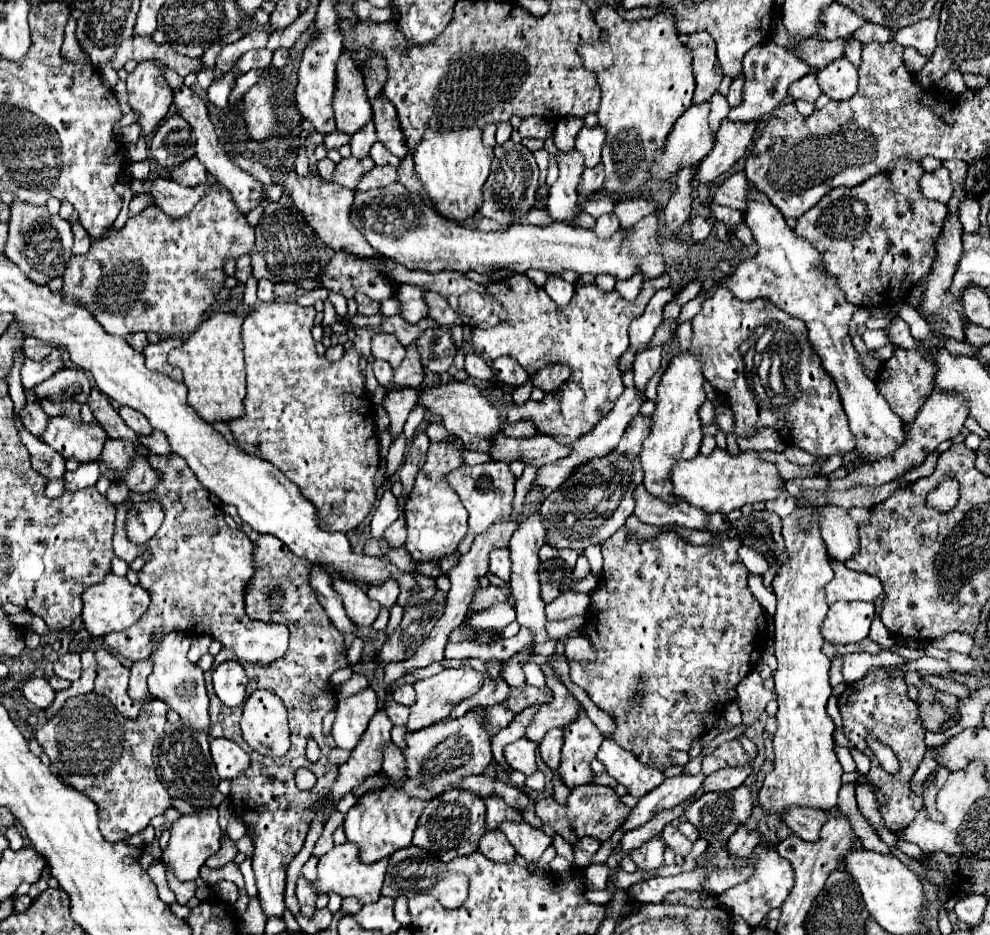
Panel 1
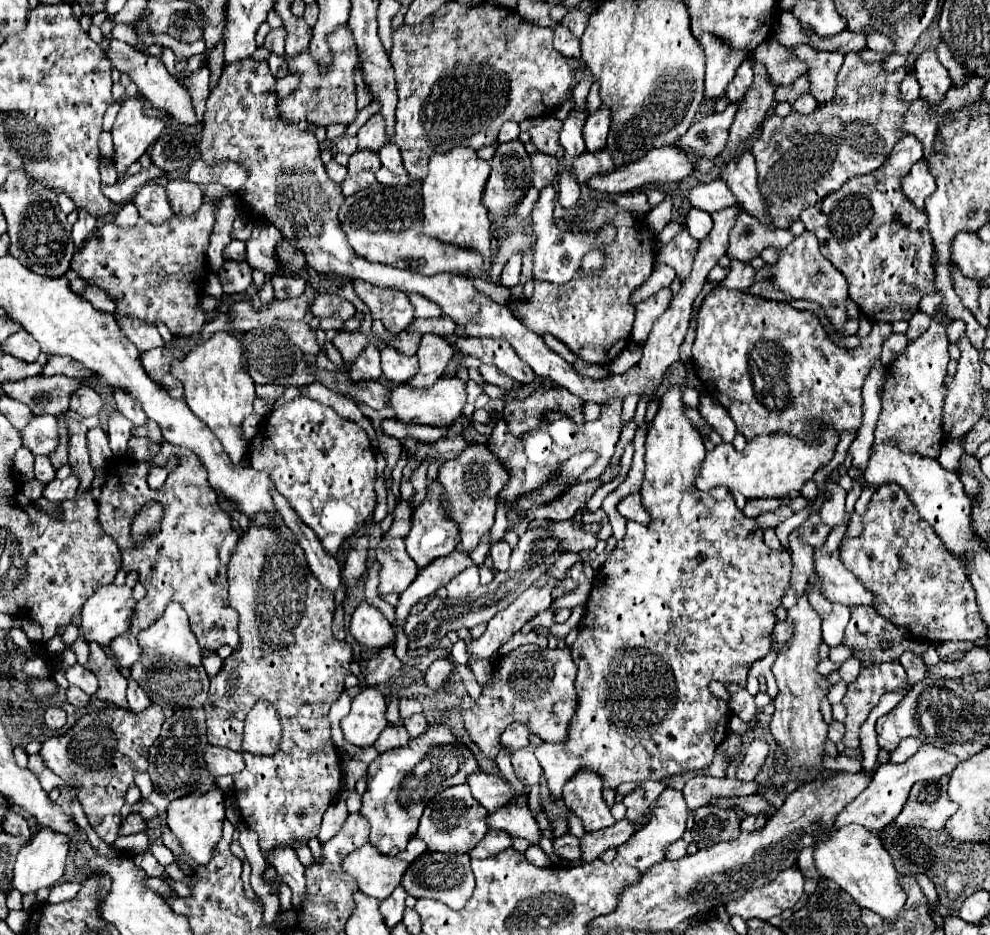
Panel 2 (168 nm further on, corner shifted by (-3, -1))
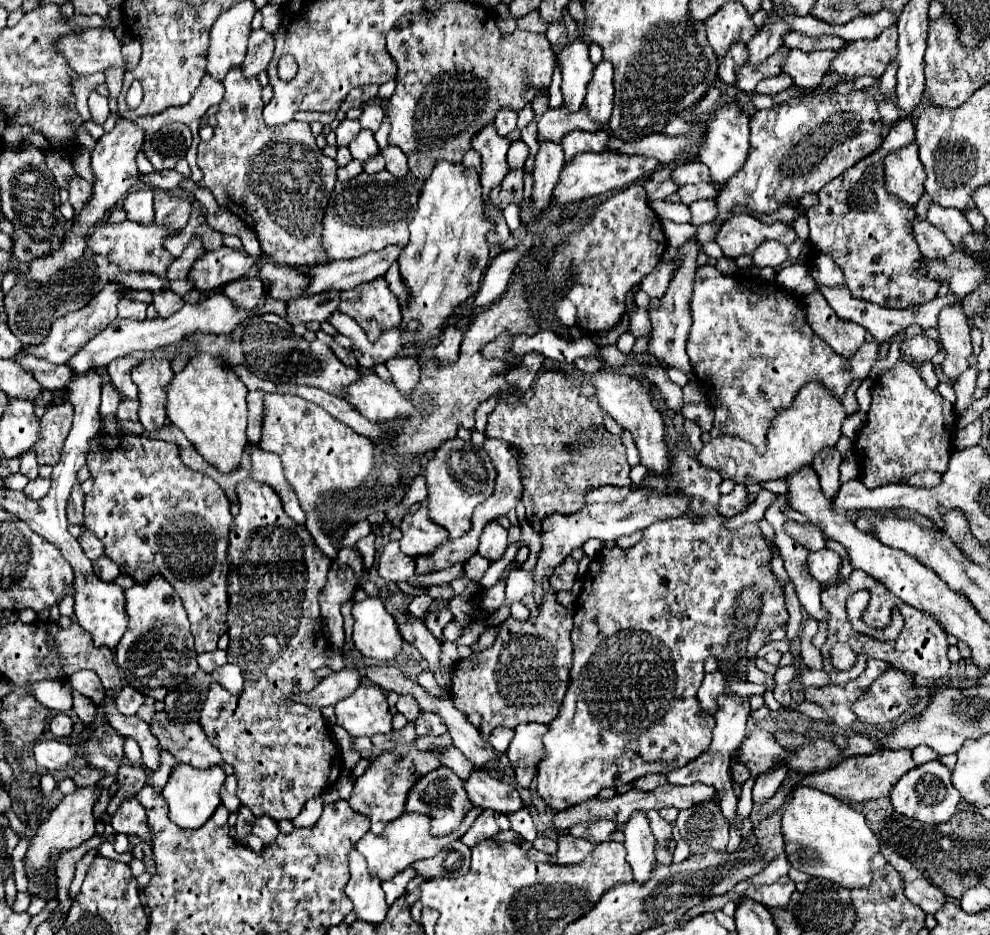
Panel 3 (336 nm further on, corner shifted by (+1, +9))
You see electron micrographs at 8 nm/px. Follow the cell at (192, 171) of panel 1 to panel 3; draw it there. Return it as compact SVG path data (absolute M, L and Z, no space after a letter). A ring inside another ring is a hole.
M157 190L155 194L155 224L165 224L165 228L171 230L171 234L181 232L187 226L189 214L191 214L191 202L183 198L175 198L167 192Z

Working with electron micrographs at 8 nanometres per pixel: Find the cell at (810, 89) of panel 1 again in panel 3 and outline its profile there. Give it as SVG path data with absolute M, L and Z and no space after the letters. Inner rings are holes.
M777 74L777 76L771 76L771 78L761 80L761 82L757 84L755 92L767 94L767 96L775 96L775 94L787 90L791 84L793 84L793 80L791 80L787 74Z

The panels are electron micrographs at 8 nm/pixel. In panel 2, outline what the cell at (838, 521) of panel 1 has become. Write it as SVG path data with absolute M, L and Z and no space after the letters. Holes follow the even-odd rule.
M827 478L827 482L825 482L825 492L827 492L827 498L821 506L819 516L833 530L835 526L839 526L845 520L845 496L847 496L847 492L831 478Z

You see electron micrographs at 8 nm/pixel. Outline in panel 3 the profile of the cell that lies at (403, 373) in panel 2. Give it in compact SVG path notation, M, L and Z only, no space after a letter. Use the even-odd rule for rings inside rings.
M391 358L385 362L387 370L393 374L393 382L395 386L405 392L411 394L413 388L419 382L419 364L413 358Z

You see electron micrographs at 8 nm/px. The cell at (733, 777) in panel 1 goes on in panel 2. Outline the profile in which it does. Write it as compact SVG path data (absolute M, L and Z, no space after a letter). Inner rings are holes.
M753 740L749 744L747 754L743 756L743 762L737 766L735 776L739 780L753 780L757 776L757 772L761 770L761 766L765 764L767 752L769 752L769 746L765 740Z

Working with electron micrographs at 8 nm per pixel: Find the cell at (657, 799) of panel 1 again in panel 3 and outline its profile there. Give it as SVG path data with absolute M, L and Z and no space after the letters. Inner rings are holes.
M559 836L557 838L557 852L555 856L551 856L549 864L555 866L563 866L563 864L579 864L585 856L589 856L593 852L593 844L589 840L581 840L575 836Z

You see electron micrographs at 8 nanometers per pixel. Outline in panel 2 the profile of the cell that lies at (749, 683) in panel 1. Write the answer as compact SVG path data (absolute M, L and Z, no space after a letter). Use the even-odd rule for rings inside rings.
M729 684L727 686L729 694L731 694L731 710L743 720L743 722L757 722L757 714L761 712L755 706L755 698L747 692L747 688L739 686L739 684Z

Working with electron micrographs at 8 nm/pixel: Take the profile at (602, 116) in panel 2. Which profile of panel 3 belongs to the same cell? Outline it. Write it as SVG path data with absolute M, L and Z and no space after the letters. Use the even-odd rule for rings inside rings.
M601 60L593 70L593 80L589 82L585 98L589 116L593 120L603 124L609 122L614 106L614 93L614 68L607 60Z

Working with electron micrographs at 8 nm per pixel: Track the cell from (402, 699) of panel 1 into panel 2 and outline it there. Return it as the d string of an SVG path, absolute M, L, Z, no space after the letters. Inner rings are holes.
M413 696L411 698L401 698L401 718L403 720L413 716L413 714L419 714L419 712L423 712L423 706L417 698L413 698Z

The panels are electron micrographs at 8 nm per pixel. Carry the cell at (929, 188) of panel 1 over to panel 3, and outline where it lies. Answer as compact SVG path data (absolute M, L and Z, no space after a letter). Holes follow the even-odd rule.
M909 144L897 152L889 152L883 160L885 188L909 206L915 206L923 196L925 172L917 154L917 144Z

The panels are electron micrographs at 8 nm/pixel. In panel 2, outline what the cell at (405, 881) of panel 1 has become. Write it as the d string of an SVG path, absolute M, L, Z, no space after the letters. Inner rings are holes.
M425 852L421 858L411 862L401 878L401 886L409 896L415 898L433 898L437 902L447 904L453 910L461 910L465 902L469 902L475 886L475 878L469 866L469 854L441 854L441 852Z

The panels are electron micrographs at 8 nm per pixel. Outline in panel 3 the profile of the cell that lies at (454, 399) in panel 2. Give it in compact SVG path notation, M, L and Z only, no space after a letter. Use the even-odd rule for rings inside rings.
M363 374L357 384L345 388L343 398L371 422L407 418L415 410L407 394L401 394L395 384L383 382L377 374Z

